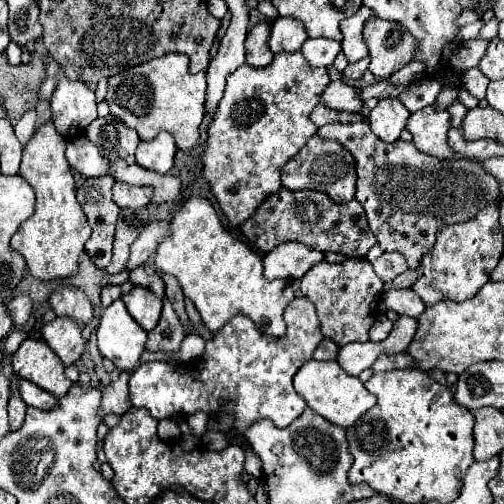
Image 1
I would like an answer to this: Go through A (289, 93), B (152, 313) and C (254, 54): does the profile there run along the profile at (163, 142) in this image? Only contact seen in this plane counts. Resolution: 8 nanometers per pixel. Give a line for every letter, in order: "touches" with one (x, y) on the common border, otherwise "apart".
A: apart
B: apart
C: apart

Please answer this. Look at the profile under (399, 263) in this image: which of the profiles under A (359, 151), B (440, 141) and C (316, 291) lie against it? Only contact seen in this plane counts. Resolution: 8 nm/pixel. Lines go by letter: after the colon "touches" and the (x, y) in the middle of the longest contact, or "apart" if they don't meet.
A: touches (400, 254)
B: apart
C: touches (376, 273)

